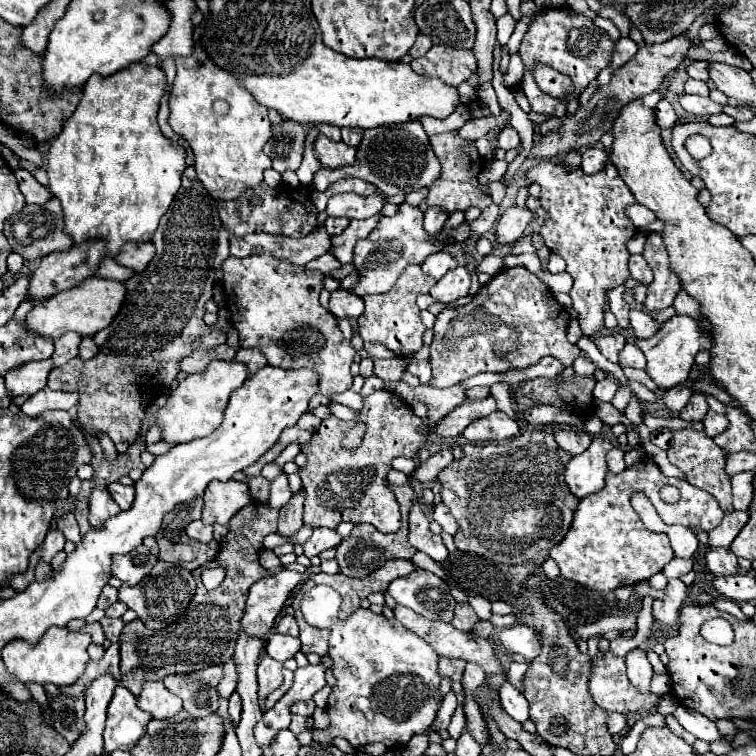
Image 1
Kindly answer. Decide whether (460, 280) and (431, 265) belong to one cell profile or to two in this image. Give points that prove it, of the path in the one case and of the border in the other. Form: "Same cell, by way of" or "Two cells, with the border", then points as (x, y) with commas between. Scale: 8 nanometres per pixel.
Two cells, with the border (437, 280), (444, 277), (444, 275), (446, 275), (448, 271), (455, 269), (461, 262)

